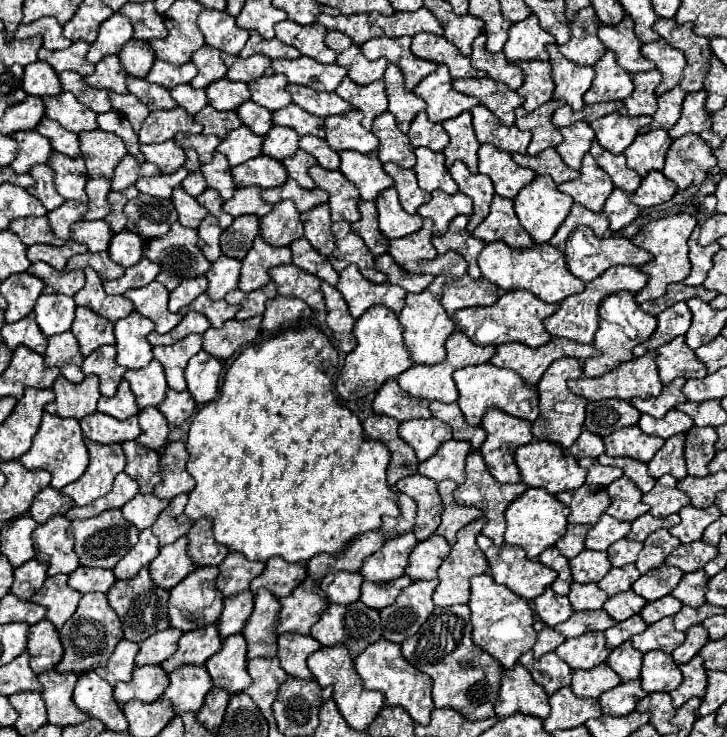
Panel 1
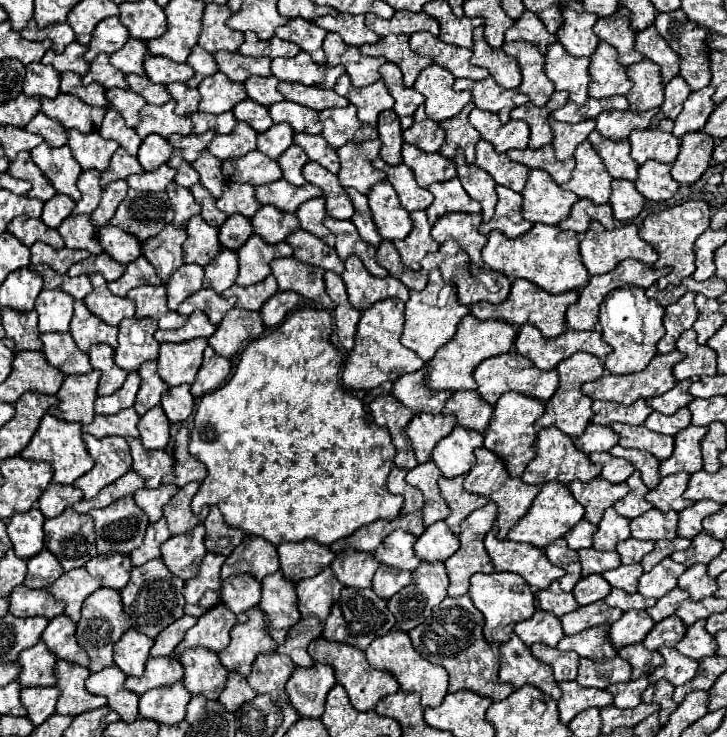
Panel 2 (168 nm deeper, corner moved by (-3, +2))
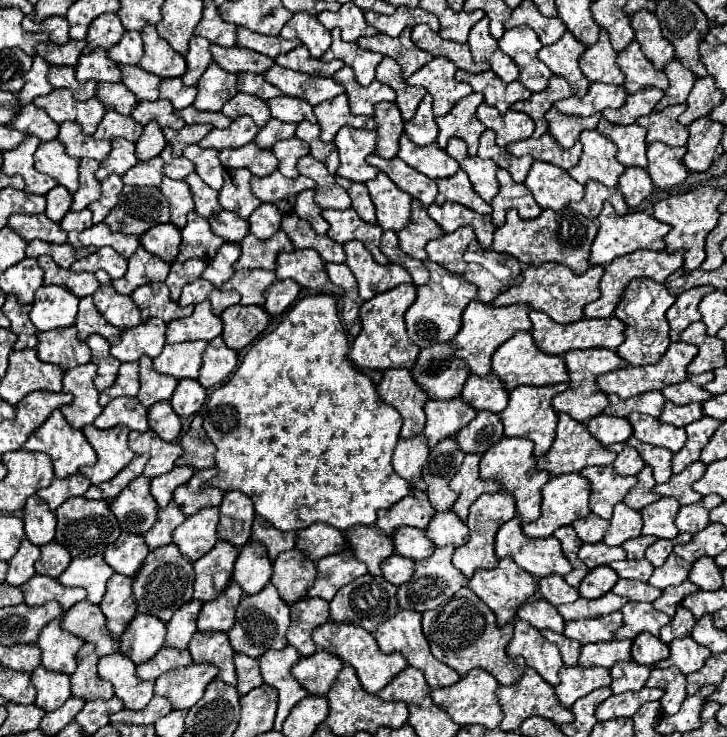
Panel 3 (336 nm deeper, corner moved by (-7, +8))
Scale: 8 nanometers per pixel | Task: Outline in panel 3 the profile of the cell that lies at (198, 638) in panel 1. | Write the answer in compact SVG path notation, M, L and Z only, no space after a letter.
M230 582L226 590L216 598L202 606L198 614L198 630L200 632L228 632L234 626L234 612L242 598L240 588Z

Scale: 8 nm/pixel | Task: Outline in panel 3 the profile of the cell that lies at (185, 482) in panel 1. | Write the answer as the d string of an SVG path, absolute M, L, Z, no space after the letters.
M194 416L194 420L190 422L188 432L180 440L180 446L184 454L178 458L176 466L190 466L194 470L214 466L214 444L210 442L210 438L206 438L200 416Z

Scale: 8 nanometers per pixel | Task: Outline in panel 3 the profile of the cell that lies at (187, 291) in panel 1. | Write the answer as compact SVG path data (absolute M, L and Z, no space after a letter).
M186 260L182 264L180 262L174 262L172 264L172 270L170 270L168 278L166 278L166 286L170 288L170 298L174 302L178 302L182 288L186 284L198 280L202 276L204 268L206 268L206 262L204 260Z

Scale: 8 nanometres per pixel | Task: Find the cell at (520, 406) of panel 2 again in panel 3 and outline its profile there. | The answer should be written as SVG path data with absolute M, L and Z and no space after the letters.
M554 384L554 386L518 386L510 392L508 406L500 412L500 420L504 424L504 436L510 438L528 438L534 442L534 458L546 454L554 442L554 426L556 426L556 412L552 410L550 402L556 394L564 392L568 384Z

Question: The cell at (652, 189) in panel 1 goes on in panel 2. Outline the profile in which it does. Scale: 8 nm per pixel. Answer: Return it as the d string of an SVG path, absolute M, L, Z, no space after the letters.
M646 162L640 166L638 180L634 182L638 192L642 192L648 200L668 200L678 190L678 182L670 176L672 164L662 162Z

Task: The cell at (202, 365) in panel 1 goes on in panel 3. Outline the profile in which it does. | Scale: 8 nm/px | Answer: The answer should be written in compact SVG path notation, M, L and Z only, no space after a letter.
M218 336L214 338L208 348L204 350L204 356L202 356L202 370L200 370L200 376L198 376L198 382L204 386L204 388L210 388L210 386L216 386L220 384L222 380L226 380L234 368L238 364L238 358L236 358L236 352L226 348L224 340Z

